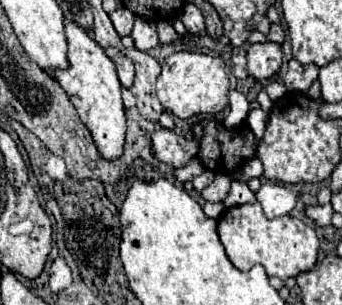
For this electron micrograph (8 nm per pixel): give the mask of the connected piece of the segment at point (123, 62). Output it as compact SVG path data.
M107 48L105 52L107 52L107 56L115 62L117 72L119 72L119 80L121 80L123 88L131 88L133 78L135 78L135 66L133 66L133 62L131 62L131 60L121 52L121 50Z

